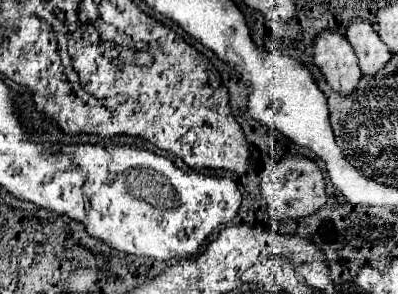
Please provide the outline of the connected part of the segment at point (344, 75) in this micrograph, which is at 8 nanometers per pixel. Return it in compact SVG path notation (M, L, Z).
M325 30L313 40L313 60L329 86L339 94L351 94L361 78L359 66L355 68L353 46L349 46L347 38L339 32Z

